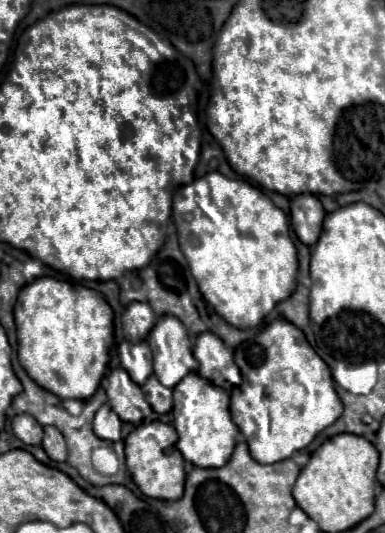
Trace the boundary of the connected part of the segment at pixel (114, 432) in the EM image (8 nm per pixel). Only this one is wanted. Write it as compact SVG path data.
M102 405L94 417L94 433L106 441L120 441L120 429L122 429L120 417L116 417L110 405Z

